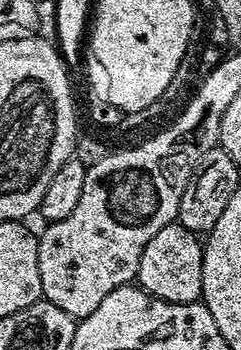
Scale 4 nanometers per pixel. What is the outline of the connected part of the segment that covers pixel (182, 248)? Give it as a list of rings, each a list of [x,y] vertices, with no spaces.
[[[176,221],[159,229],[159,233],[155,233],[155,237],[151,237],[151,241],[147,241],[147,249],[143,249],[143,257],[139,257],[136,282],[147,293],[151,293],[163,301],[172,303],[198,302],[201,299],[201,286],[203,285],[203,243],[198,232],[189,231]]]

